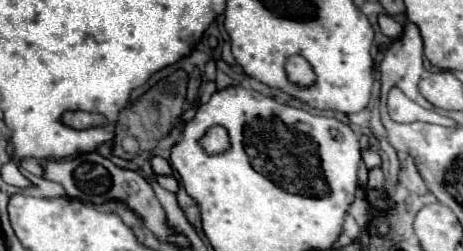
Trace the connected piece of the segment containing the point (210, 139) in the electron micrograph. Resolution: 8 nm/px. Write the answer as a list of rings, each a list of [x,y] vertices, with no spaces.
[[[211,127],[207,131],[207,135],[201,139],[201,145],[207,153],[219,153],[225,151],[229,147],[229,139],[227,139],[227,131],[223,127]]]

